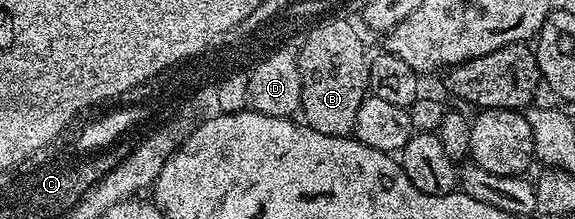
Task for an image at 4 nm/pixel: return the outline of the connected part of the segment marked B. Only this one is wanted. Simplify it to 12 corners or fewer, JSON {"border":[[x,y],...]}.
{"border":[[328,19],[298,47],[299,114],[352,135],[369,94],[355,25]]}

